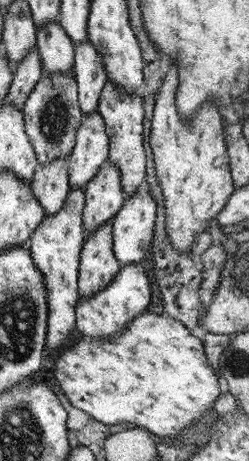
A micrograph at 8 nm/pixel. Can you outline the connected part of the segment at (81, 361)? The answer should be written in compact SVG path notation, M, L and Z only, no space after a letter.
M147 310L139 314L131 324L115 338L93 338L81 334L73 346L63 350L53 364L53 378L65 392L71 406L87 412L91 418L103 424L133 424L135 428L149 432L151 436L177 438L183 428L191 428L193 422L203 420L211 412L211 404L219 396L217 378L207 364L201 342L193 338L189 328L175 318L161 318Z

